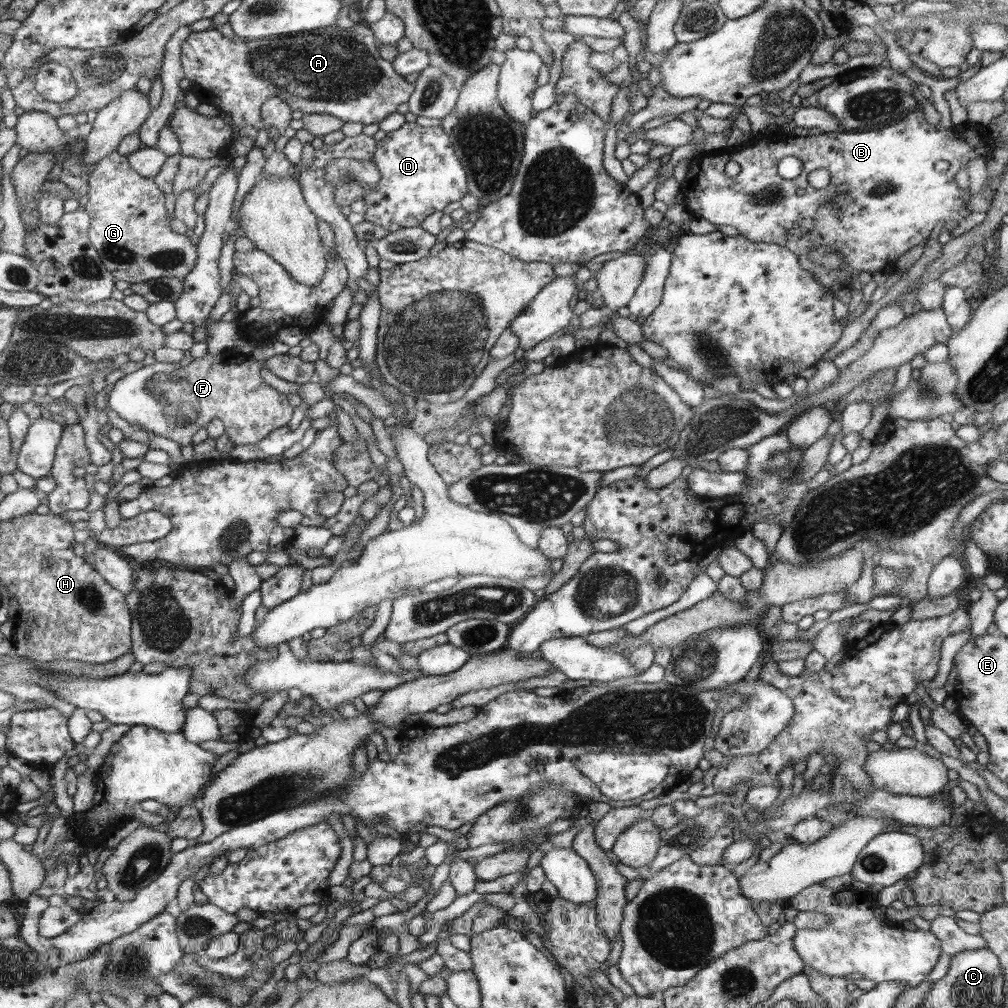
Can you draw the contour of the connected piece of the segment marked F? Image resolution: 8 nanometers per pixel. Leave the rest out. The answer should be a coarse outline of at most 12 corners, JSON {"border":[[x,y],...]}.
{"border":[[248,351],[158,362],[111,387],[135,428],[192,444],[214,417],[232,444],[292,420]]}

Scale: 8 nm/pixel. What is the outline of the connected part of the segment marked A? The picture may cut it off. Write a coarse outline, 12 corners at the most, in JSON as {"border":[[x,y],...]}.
{"border":[[367,24],[191,32],[185,78],[237,127],[292,110],[380,123],[415,85]]}

